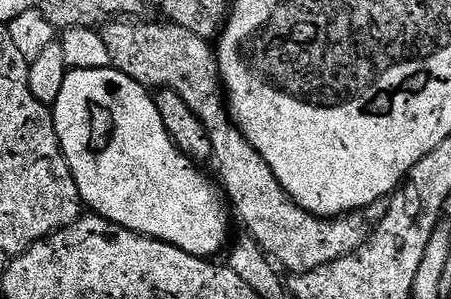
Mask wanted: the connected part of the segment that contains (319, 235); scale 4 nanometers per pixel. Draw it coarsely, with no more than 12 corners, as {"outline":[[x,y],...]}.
{"outline":[[100,29],[112,67],[169,88],[209,133],[220,187],[266,256],[300,274],[357,252],[364,215],[312,216],[235,127],[210,41]]}

